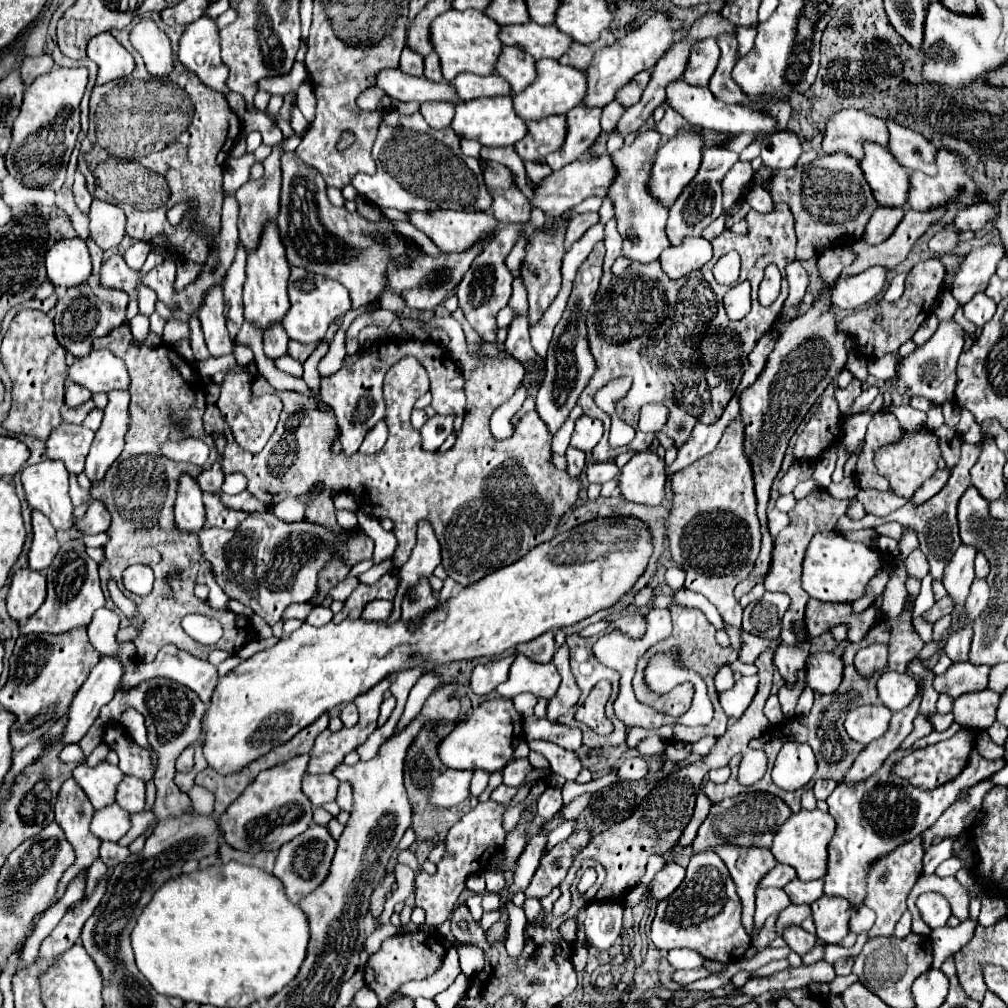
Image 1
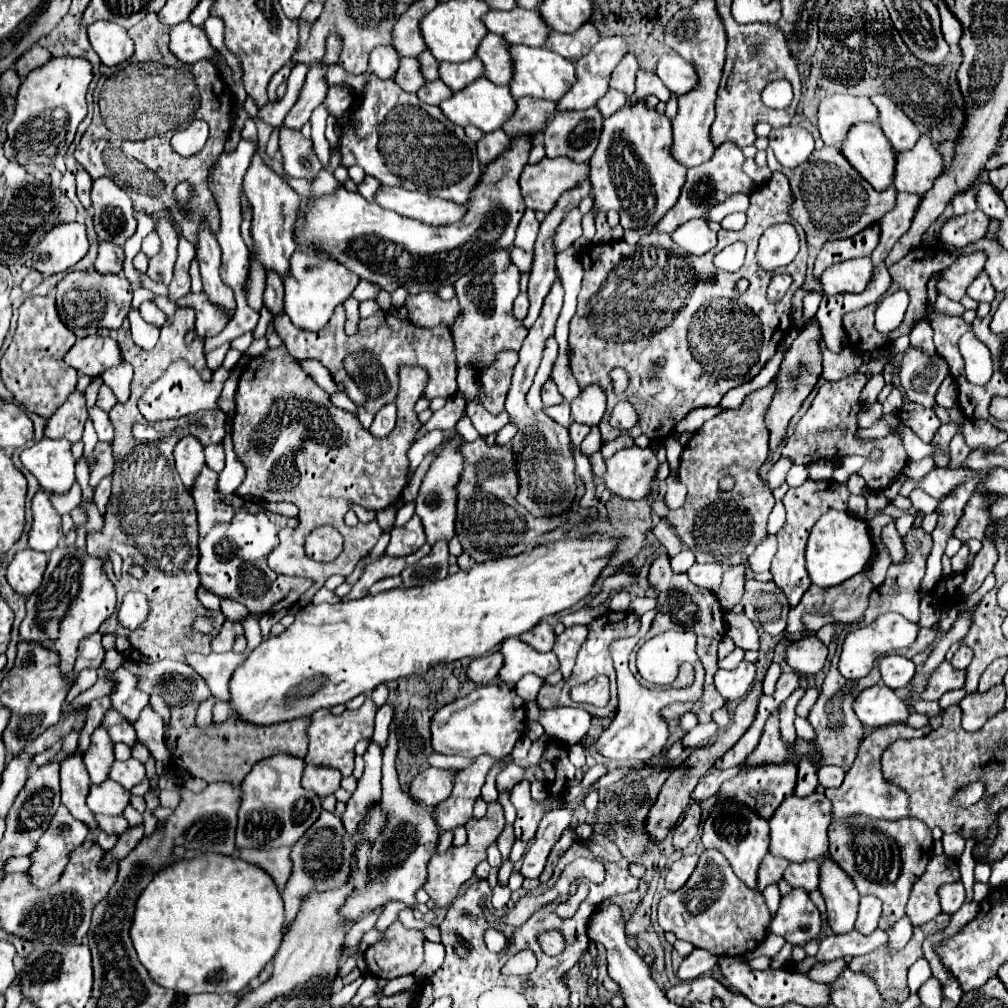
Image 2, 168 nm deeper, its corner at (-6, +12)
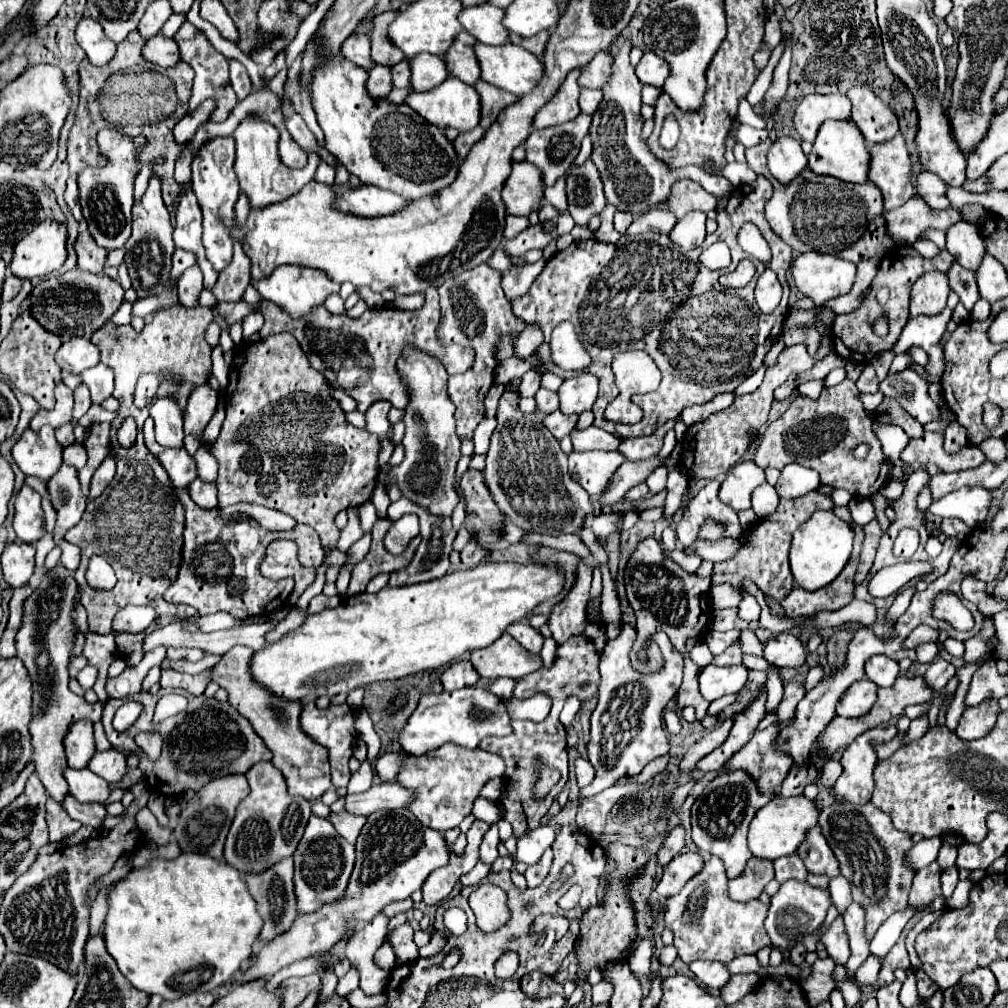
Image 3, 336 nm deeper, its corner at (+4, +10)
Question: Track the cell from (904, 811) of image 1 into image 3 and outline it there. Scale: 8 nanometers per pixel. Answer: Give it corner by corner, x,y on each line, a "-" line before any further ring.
896,725
874,727
866,733
858,735
842,753
844,773
838,777
834,787
830,789
836,801
846,801
854,805
864,805
870,801
872,793
872,769
878,761
876,745
892,741
898,733

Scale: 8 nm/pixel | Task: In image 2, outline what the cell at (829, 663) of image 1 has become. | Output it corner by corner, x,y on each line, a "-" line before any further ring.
816,635
802,637
786,647
788,667
804,675
816,675
824,667
826,657
828,657
828,649

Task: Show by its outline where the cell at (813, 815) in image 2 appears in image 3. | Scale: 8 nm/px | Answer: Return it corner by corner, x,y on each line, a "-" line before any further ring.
776,795
768,805
764,805
756,817
750,823
748,831
748,847
754,853
754,857
776,861
778,857
796,853
798,845
806,839
806,833
818,825
818,807
812,799
800,795
800,797
780,797

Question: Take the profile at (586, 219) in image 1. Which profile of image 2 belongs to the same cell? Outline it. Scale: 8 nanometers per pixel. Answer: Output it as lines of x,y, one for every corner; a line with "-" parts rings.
578,209
570,211
562,223
558,225
554,237
552,237
552,245
554,245
554,251
560,253
564,249
568,249
578,237
582,237
582,227
580,227
580,221
582,221
582,215

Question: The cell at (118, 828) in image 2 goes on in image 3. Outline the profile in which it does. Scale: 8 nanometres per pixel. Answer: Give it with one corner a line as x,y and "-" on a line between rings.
68,795
64,799
64,809
68,811
68,815
76,821
80,821
82,825
90,825
94,829
102,827
102,821
106,817
106,809
104,805
94,805
94,803
78,803
72,795

